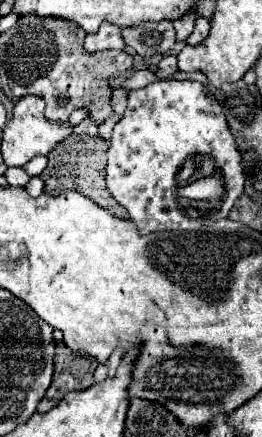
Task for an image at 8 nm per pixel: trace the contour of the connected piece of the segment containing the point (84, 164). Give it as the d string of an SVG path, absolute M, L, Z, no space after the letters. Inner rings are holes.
M70 135L68 139L60 141L52 153L48 155L48 165L40 173L40 179L44 181L46 193L62 193L64 189L76 189L84 197L92 199L102 209L110 211L112 215L120 219L128 219L128 213L124 213L124 207L114 201L114 197L106 189L104 181L104 161L106 161L108 143L102 137L82 137L82 135Z

